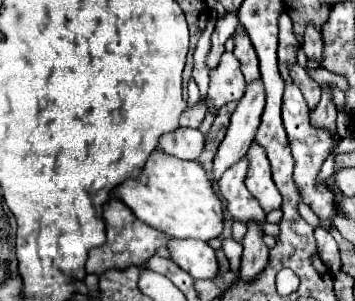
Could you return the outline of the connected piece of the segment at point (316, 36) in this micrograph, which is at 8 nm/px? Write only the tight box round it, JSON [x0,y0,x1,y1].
[301,27,323,63]

